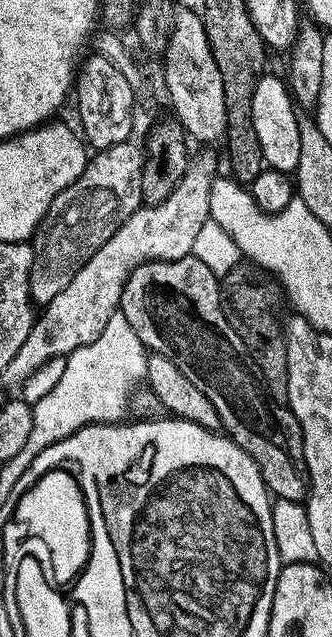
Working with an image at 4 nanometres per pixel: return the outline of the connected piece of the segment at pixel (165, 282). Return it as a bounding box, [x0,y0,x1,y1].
[121,255,309,504]

